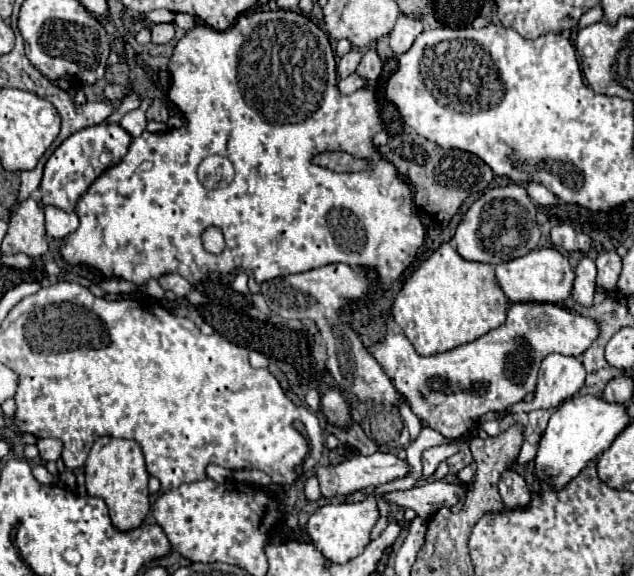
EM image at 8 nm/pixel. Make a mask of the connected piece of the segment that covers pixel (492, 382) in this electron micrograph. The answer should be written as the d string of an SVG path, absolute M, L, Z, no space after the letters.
M512 304L506 322L484 336L458 348L420 356L404 334L386 334L380 342L368 346L382 372L402 392L412 412L426 420L430 428L448 438L460 438L472 422L496 410L504 410L534 392L542 360L550 352L580 356L598 336L598 324L558 304Z

